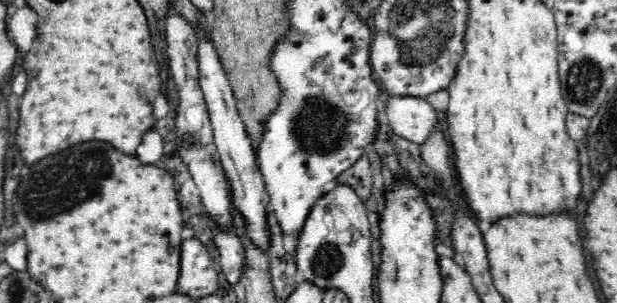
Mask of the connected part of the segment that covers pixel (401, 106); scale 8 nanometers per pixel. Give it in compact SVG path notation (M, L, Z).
M389 96L386 114L393 132L405 143L423 144L437 126L437 111L426 98Z

